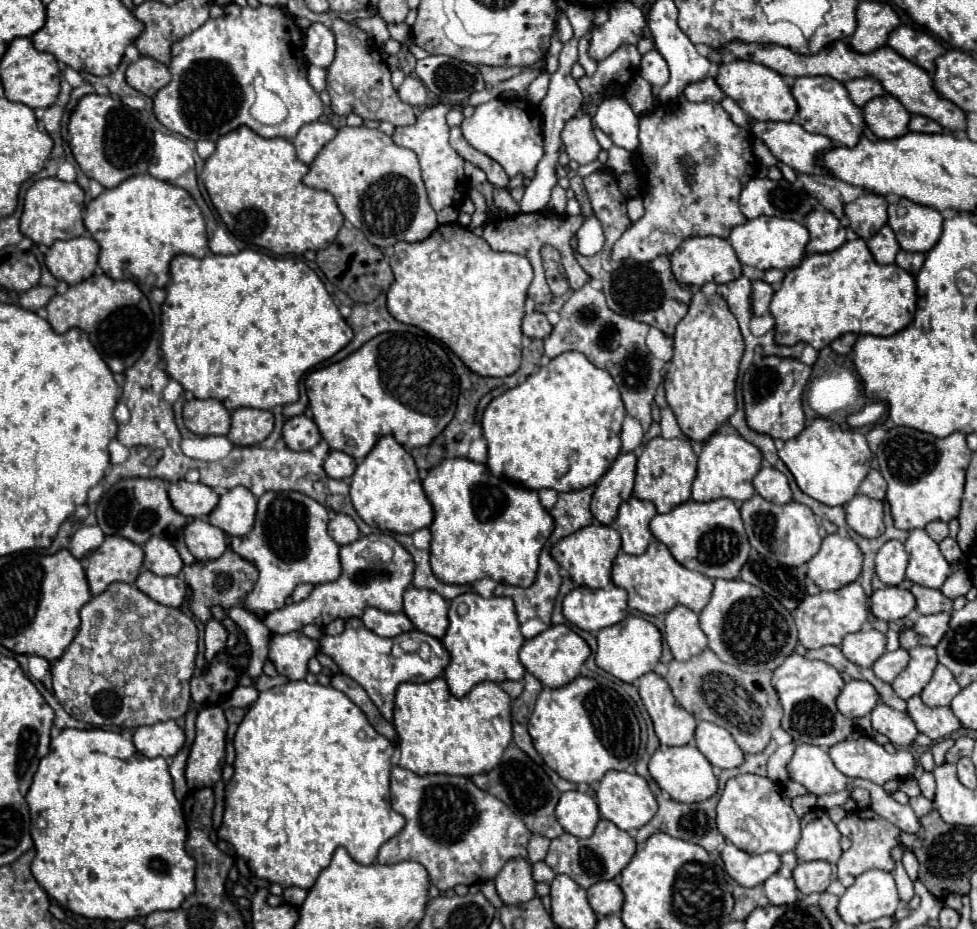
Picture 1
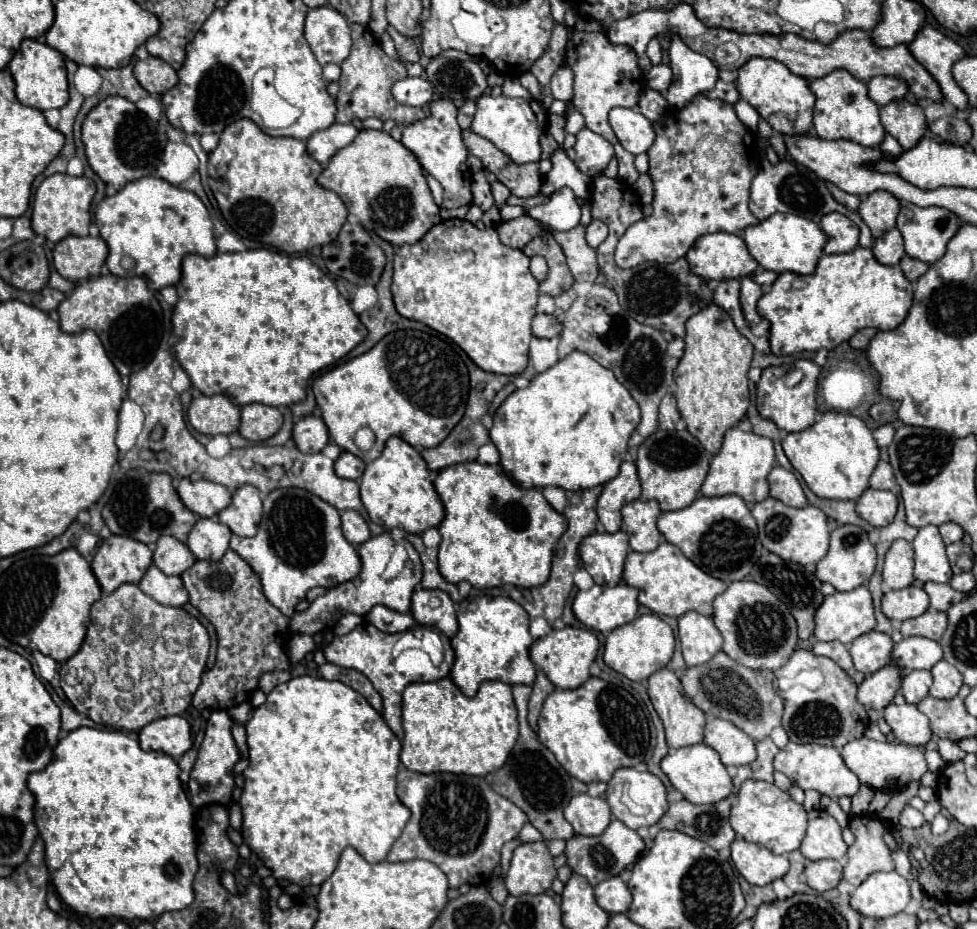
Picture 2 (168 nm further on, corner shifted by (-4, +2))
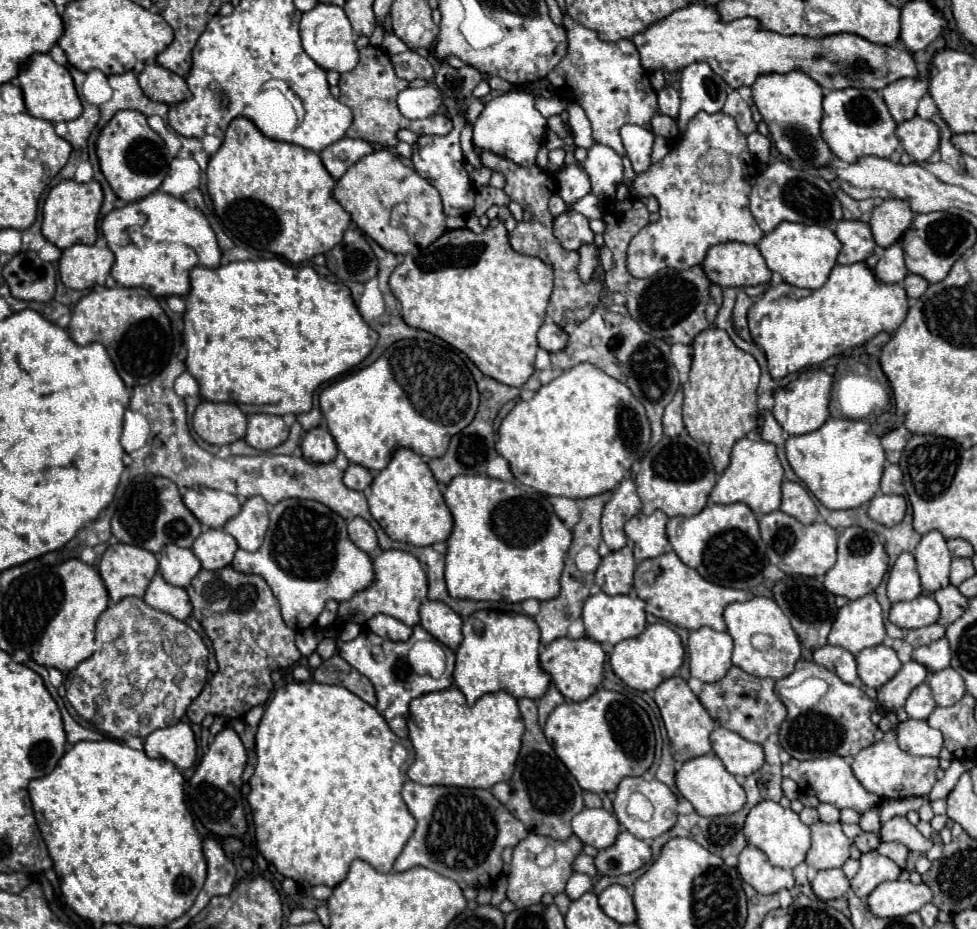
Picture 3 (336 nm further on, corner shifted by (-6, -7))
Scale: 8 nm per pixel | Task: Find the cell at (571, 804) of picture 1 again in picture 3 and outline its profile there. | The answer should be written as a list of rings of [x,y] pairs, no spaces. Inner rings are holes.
[[[582,809],[572,819],[572,829],[586,845],[592,845],[596,849],[614,845],[620,833],[616,815],[608,813],[606,809]]]

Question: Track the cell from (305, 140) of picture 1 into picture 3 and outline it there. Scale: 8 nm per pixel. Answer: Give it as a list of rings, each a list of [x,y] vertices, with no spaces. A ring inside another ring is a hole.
[[[344,137],[336,143],[332,143],[330,147],[326,147],[320,157],[324,167],[328,169],[328,173],[338,181],[358,159],[362,159],[364,155],[370,155],[374,151],[374,147],[362,139],[350,139]]]

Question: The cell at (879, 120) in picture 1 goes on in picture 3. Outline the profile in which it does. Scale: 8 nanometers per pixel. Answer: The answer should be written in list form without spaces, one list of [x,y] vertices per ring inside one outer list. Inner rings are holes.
[[[914,117],[908,123],[898,125],[898,137],[904,151],[916,161],[924,163],[940,145],[940,129],[934,121]]]

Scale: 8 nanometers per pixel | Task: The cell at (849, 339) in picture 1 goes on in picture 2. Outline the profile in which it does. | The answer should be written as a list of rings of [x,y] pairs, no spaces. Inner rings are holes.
[[[864,328],[864,330],[858,330],[848,342],[850,342],[850,346],[852,348],[858,348],[858,350],[866,350],[866,346],[868,346],[868,342],[870,342],[870,338],[876,334],[878,330],[874,330],[874,328]]]

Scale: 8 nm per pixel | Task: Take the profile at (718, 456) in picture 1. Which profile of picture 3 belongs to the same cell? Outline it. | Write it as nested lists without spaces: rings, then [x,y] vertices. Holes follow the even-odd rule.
[[[748,437],[740,439],[730,457],[728,469],[718,477],[716,487],[710,493],[712,503],[746,503],[756,517],[772,513],[780,507],[782,501],[782,479],[784,479],[784,469],[776,457],[776,447],[766,441],[752,441]]]

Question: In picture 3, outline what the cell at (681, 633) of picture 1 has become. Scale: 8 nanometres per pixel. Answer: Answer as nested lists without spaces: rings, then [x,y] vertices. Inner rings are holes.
[[[710,627],[692,631],[688,651],[692,677],[704,683],[720,681],[732,667],[732,637],[728,633],[718,633]]]

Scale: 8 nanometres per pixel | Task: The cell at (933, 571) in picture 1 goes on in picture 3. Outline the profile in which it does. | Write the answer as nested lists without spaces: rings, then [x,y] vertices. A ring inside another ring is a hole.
[[[930,531],[922,535],[914,551],[914,559],[918,563],[918,573],[922,581],[922,589],[934,593],[948,585],[950,571],[950,551],[946,547],[946,539],[940,531]]]

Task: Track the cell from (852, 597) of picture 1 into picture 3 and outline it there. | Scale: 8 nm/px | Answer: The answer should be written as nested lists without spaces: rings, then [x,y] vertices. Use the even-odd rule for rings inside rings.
[[[872,593],[844,605],[828,635],[830,645],[840,645],[854,655],[866,647],[880,645],[884,639],[886,627],[882,607]]]

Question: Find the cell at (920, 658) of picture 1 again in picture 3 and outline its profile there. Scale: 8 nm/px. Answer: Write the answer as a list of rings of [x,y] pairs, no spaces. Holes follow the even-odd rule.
[[[926,683],[916,687],[904,705],[910,719],[928,719],[928,715],[934,711],[934,707],[936,707],[936,703],[934,703],[932,691]]]

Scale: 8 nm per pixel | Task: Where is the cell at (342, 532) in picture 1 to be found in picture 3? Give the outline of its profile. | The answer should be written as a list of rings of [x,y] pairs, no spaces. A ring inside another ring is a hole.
[[[354,517],[354,519],[348,523],[348,533],[350,533],[350,539],[354,541],[354,545],[360,547],[360,549],[366,551],[366,553],[372,553],[372,551],[378,547],[376,531],[374,531],[374,527],[372,527],[366,519]]]

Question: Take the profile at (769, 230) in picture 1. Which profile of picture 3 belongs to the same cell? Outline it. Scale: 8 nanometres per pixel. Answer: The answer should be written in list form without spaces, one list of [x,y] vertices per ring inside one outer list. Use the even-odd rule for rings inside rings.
[[[784,221],[772,233],[762,237],[758,249],[766,259],[770,271],[782,275],[786,283],[804,289],[820,289],[826,283],[832,267],[836,265],[836,257],[842,249],[842,243],[836,237],[836,233],[828,227]]]

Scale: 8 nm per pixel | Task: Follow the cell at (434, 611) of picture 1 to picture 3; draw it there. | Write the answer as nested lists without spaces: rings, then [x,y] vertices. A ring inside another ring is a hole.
[[[426,601],[420,607],[422,627],[440,643],[450,649],[458,649],[462,643],[462,619],[446,603]]]

